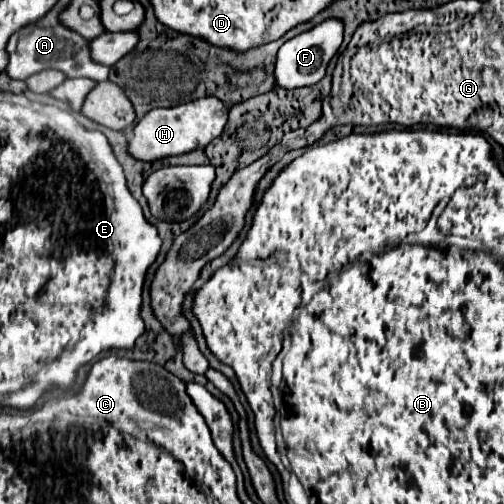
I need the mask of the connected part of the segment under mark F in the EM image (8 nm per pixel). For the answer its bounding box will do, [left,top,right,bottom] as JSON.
[275,19,343,89]

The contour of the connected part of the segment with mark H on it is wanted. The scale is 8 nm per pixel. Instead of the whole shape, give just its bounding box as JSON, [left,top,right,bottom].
[127,97,227,161]

